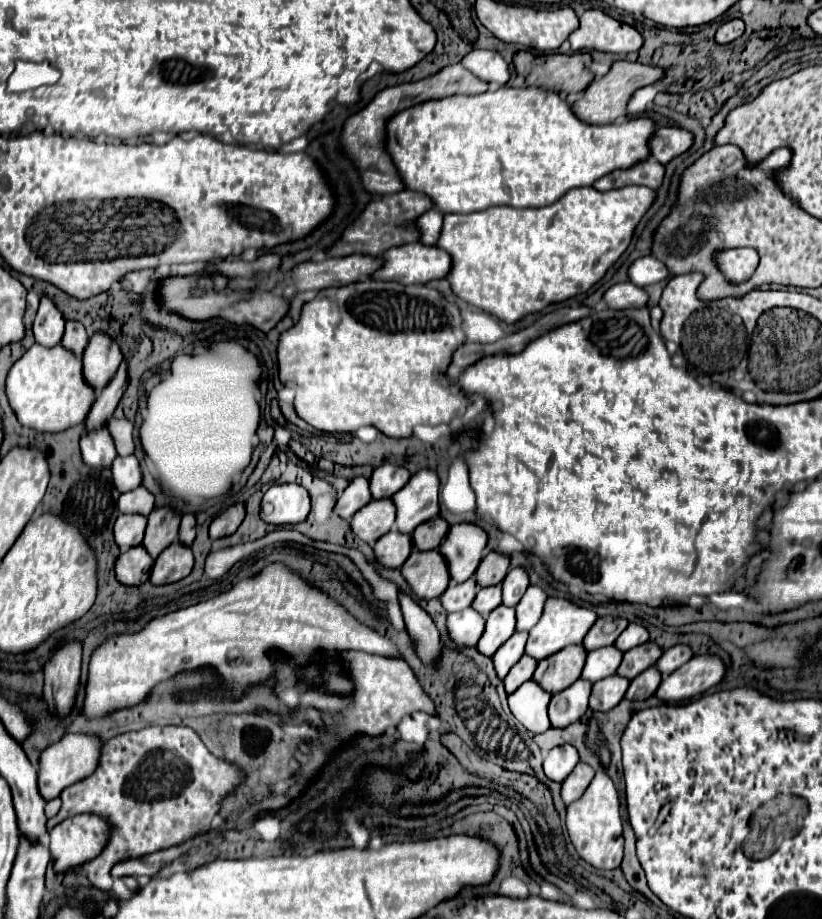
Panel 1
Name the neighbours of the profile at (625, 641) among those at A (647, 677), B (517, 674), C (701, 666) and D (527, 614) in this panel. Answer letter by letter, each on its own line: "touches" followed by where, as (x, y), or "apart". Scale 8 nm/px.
A: apart
B: apart
C: apart
D: apart

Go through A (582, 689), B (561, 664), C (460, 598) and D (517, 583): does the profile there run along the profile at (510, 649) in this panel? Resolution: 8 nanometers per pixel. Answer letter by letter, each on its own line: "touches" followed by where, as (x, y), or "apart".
A: apart
B: apart
C: apart
D: apart

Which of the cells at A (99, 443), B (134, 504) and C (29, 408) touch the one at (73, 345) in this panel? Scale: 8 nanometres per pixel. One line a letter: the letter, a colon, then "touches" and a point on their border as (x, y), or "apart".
A: apart
B: apart
C: touches (69, 352)

